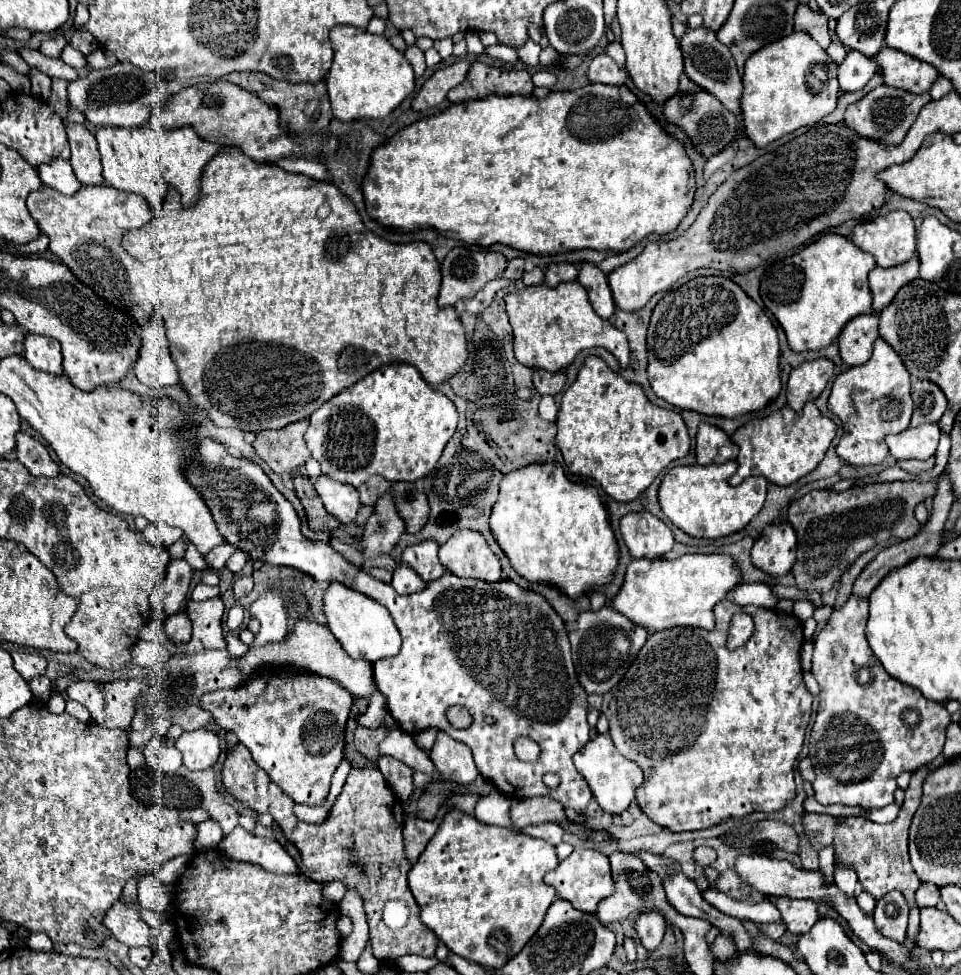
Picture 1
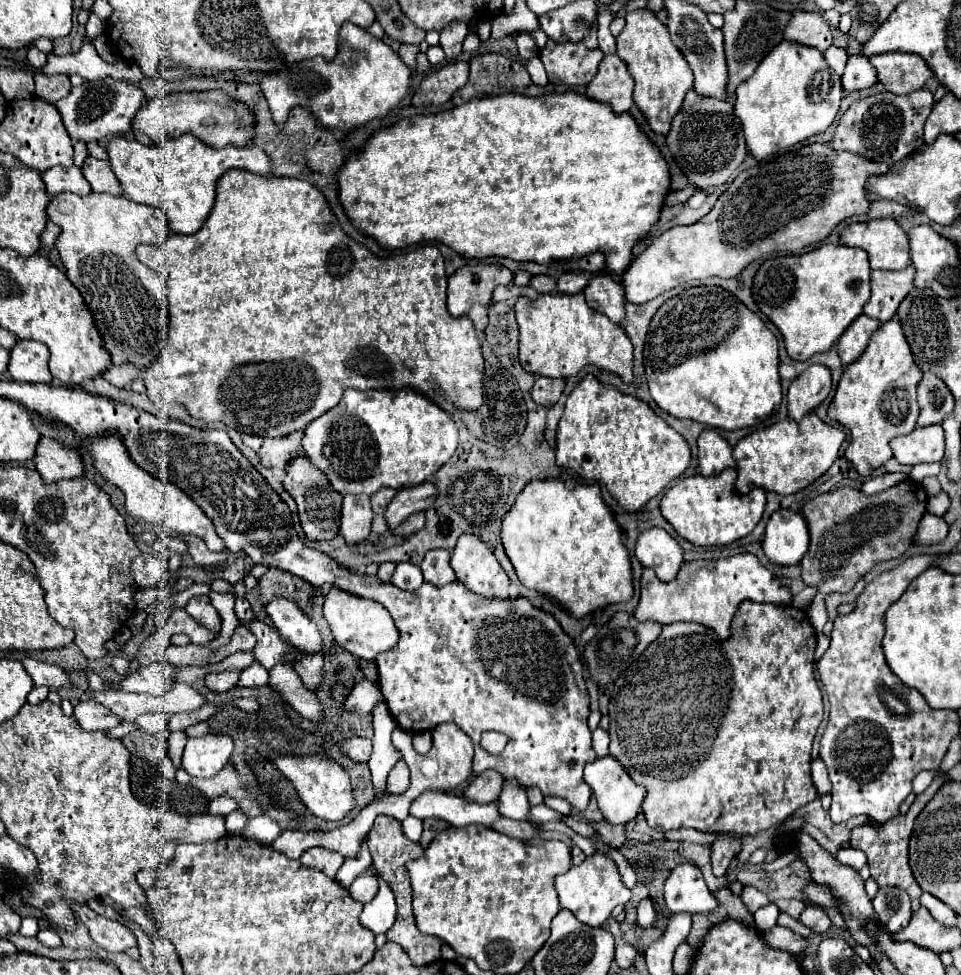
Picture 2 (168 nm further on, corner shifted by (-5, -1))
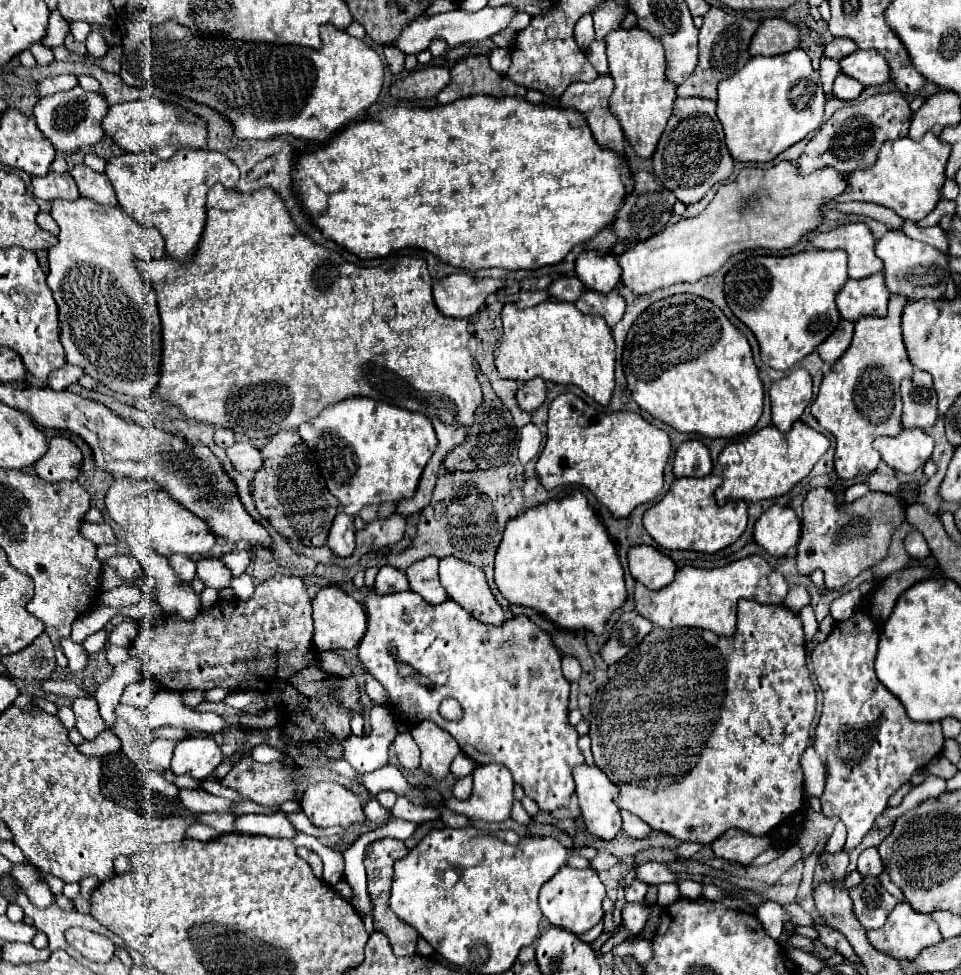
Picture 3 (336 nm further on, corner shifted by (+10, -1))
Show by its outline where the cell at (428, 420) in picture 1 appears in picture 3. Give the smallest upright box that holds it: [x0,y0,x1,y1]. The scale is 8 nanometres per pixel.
[298,399,436,515]

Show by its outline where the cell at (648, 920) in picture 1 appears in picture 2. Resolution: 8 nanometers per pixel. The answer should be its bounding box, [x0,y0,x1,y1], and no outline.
[637,899,655,927]

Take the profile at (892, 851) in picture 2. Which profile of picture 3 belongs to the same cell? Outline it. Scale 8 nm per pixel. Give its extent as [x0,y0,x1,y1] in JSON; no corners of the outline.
[858,847,884,877]

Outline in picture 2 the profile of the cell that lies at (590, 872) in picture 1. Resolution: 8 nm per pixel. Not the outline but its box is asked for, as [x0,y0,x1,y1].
[555,853,631,927]

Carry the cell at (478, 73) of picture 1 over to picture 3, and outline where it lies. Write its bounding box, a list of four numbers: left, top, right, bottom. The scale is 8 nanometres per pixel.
[438,55,526,105]

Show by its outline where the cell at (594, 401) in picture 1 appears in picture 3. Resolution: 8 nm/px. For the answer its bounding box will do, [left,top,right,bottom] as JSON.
[536,393,670,519]

